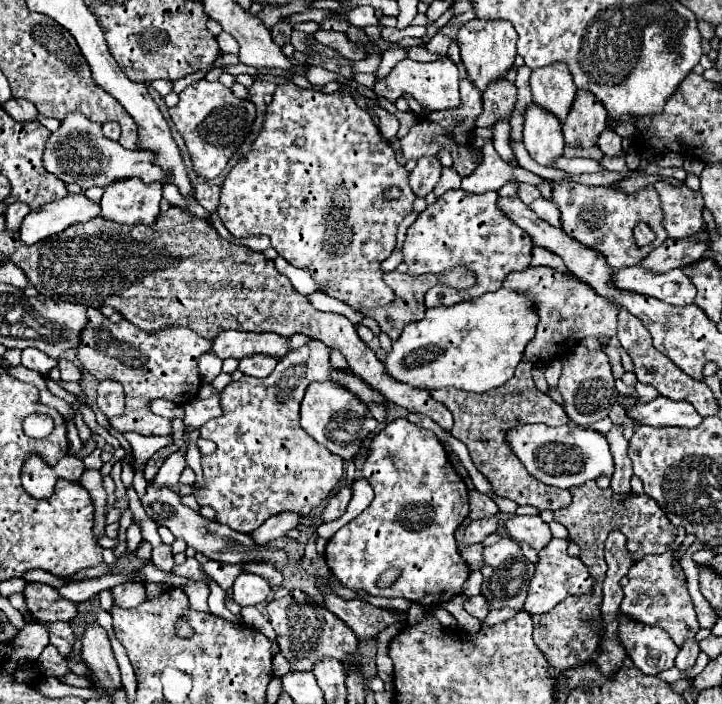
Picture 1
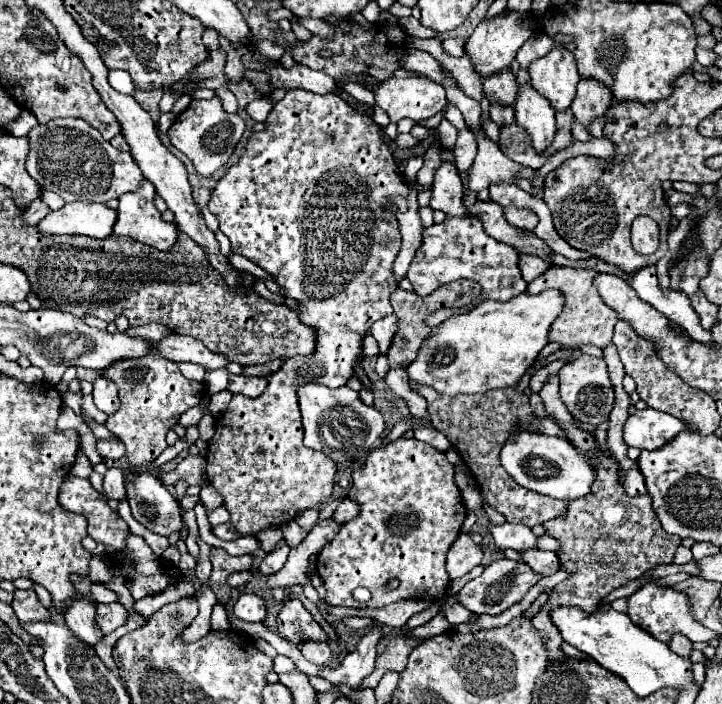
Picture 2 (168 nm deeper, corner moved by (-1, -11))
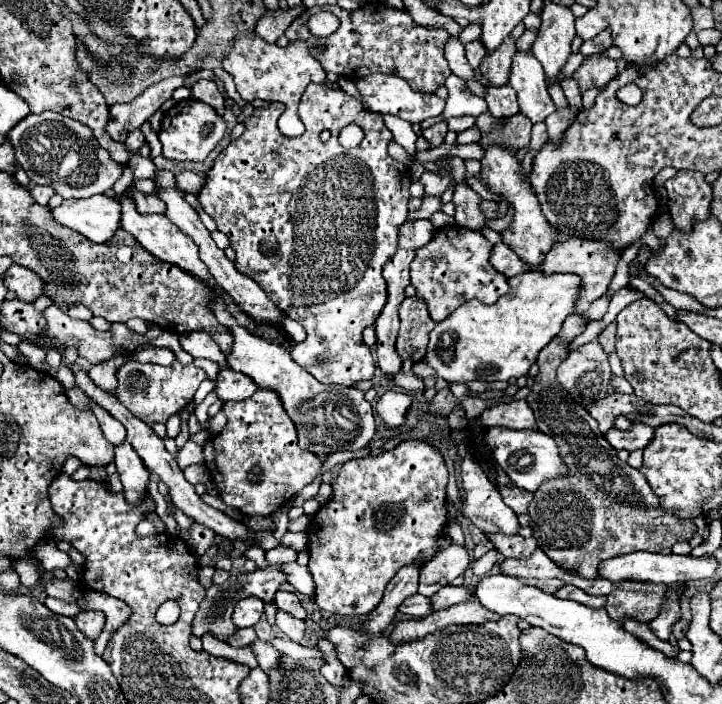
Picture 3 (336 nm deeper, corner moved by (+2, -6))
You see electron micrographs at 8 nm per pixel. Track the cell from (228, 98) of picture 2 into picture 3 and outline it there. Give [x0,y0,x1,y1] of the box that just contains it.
[190,81,224,109]

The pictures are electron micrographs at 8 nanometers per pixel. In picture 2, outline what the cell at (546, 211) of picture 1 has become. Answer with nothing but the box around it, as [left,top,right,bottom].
[505,208,539,230]

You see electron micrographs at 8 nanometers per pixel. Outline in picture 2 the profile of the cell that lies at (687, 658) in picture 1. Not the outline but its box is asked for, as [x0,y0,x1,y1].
[669,636,693,658]

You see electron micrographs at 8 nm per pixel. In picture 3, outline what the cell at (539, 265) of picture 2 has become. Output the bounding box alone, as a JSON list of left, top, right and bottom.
[490,243,528,277]

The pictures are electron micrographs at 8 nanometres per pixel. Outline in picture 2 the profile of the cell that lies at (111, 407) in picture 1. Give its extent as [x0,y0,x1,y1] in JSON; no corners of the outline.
[93,376,119,414]

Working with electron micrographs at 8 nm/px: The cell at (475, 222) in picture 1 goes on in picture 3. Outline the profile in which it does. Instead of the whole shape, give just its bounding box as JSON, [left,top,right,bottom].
[410,227,508,323]

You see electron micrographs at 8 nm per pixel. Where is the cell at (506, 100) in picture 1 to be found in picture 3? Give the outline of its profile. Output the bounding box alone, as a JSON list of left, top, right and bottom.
[480,37,516,87]

